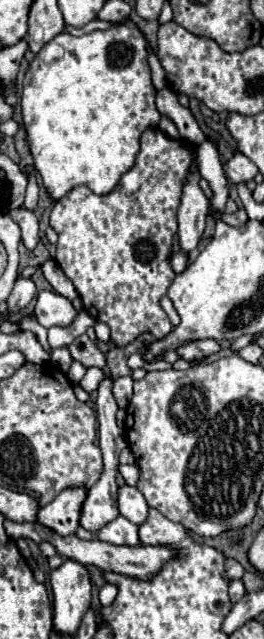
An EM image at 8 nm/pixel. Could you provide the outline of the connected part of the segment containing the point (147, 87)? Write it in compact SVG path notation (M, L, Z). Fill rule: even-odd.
M128 21L124 25L114 25L108 31L92 31L80 37L60 33L32 59L20 97L22 125L26 129L26 143L34 157L34 167L52 201L58 201L78 185L86 185L98 195L114 191L120 177L136 159L142 131L150 125L158 125L160 113L154 103L156 89L150 81L146 45L148 41L140 29Z

